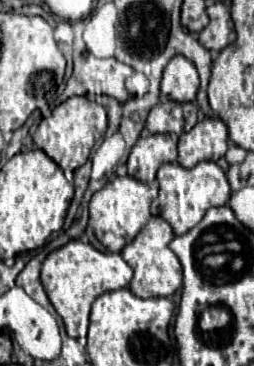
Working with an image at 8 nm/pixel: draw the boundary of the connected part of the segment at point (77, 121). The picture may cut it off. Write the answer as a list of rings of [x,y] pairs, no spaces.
[[[70,97],[68,101],[60,103],[49,118],[40,121],[36,133],[32,135],[34,149],[46,151],[46,155],[54,159],[64,171],[74,171],[88,161],[96,139],[100,139],[106,133],[106,127],[108,119],[102,105],[86,97]]]

